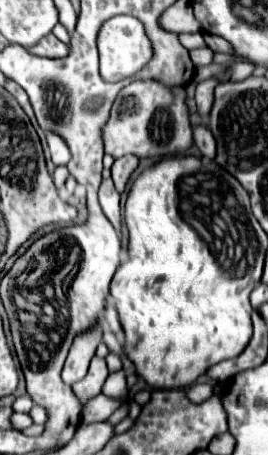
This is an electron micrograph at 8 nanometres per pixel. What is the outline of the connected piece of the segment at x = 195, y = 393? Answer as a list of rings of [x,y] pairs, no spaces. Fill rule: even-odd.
[[[204,382],[204,384],[194,384],[186,390],[186,396],[190,398],[190,402],[204,402],[214,394],[214,386],[212,382]]]

